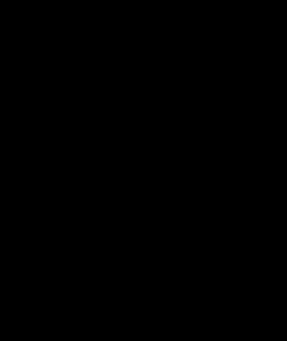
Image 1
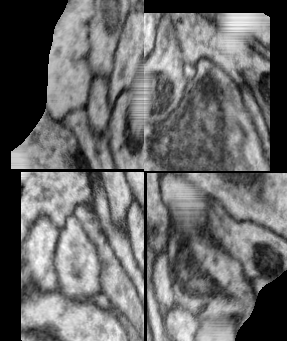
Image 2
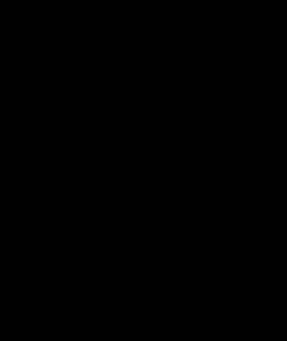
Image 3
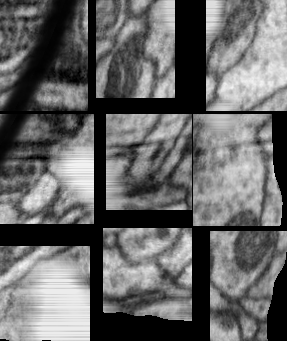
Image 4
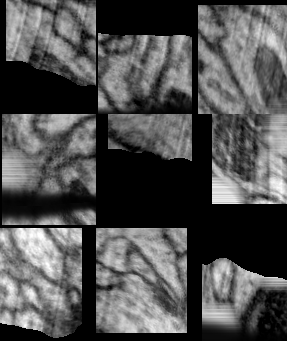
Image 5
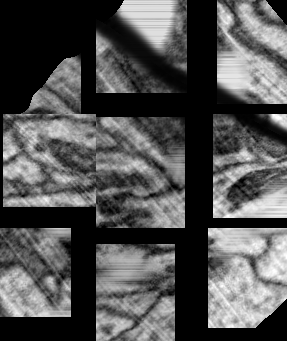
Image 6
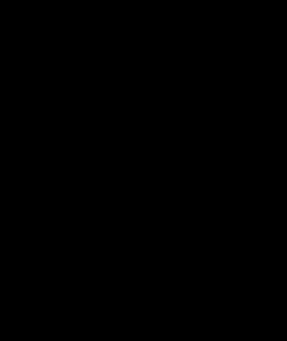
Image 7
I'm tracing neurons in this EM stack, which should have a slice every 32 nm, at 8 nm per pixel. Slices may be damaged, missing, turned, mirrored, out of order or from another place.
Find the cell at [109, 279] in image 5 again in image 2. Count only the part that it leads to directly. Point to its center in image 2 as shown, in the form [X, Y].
[37, 244]

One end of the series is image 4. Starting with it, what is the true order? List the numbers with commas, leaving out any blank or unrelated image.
4, 2, 6, 5

